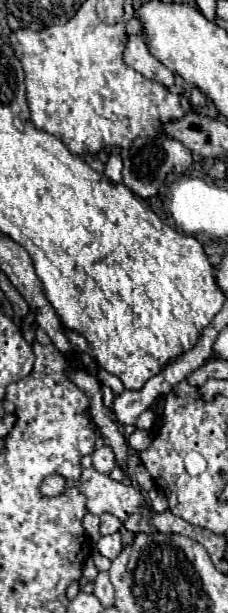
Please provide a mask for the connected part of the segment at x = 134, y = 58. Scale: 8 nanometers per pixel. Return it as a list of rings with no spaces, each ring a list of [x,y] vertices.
[[[138,35],[128,37],[128,45],[126,45],[126,51],[124,51],[124,61],[126,61],[126,65],[130,65],[138,73],[142,73],[146,79],[158,81],[158,83],[162,83],[166,87],[174,85],[174,73],[170,69],[166,69],[148,51],[148,45],[146,45],[144,37],[138,37]]]

